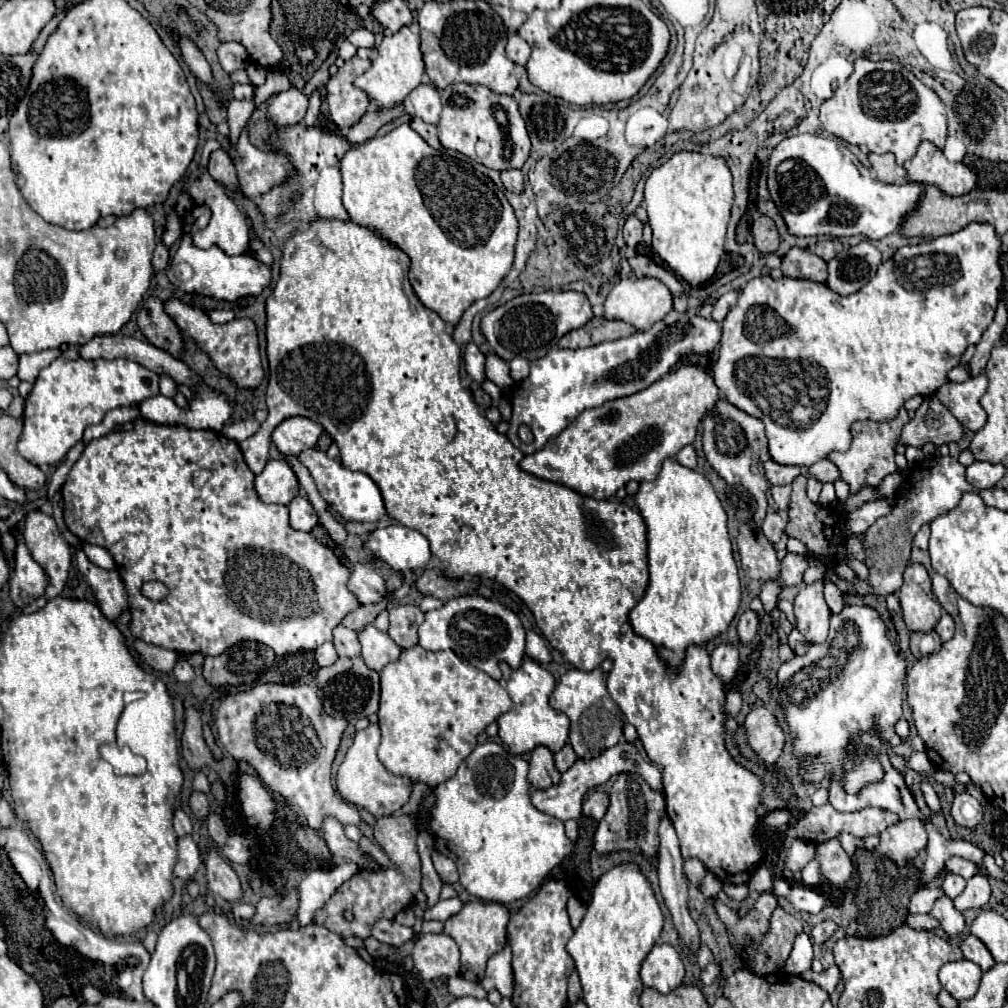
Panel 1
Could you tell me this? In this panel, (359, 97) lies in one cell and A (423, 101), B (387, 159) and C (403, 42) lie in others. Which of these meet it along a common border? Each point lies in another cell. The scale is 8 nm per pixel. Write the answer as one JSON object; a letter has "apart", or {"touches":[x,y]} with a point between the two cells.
{"A":"apart","B":"apart","C":{"touches":[358,87]}}

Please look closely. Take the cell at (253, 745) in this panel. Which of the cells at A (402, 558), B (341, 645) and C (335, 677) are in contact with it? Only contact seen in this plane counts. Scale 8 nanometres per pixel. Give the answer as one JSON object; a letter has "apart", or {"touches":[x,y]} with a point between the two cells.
{"A":"apart","B":"apart","C":{"touches":[323,708]}}

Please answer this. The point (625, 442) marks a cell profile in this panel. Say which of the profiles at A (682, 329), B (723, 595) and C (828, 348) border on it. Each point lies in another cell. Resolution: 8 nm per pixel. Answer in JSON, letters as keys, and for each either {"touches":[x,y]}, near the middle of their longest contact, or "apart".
{"A":{"touches":[596,407]},"B":{"touches":[659,471]},"C":{"touches":[715,382]}}

